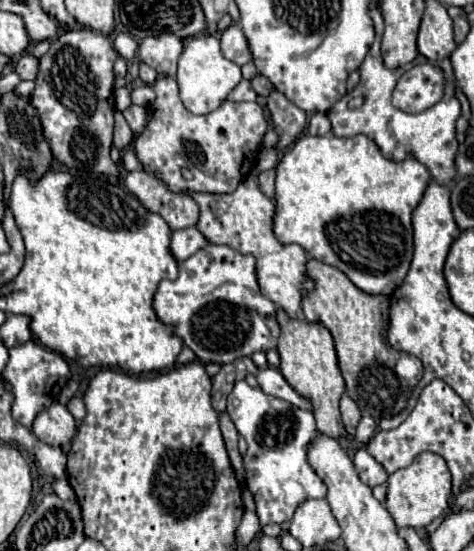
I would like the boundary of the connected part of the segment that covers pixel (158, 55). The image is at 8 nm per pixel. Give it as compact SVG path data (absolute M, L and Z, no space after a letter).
M174 34L148 36L140 42L138 56L162 76L174 76L178 58L182 54L182 40Z

